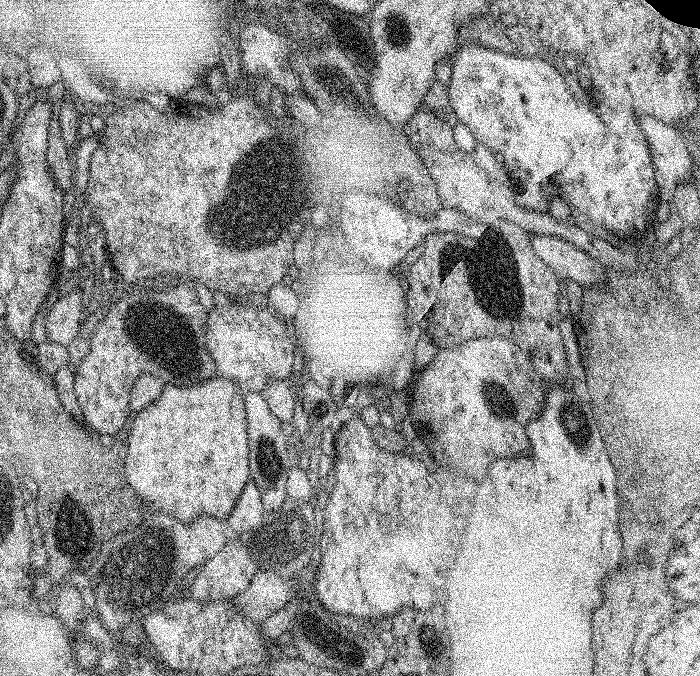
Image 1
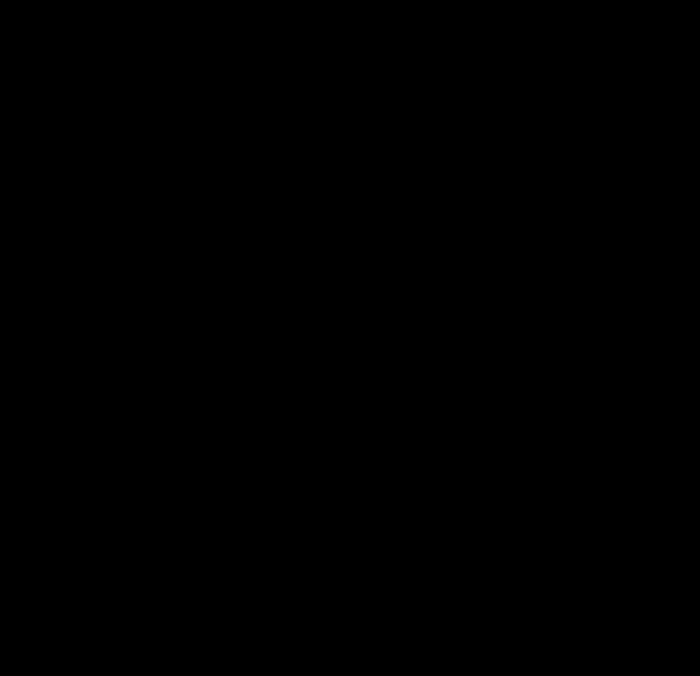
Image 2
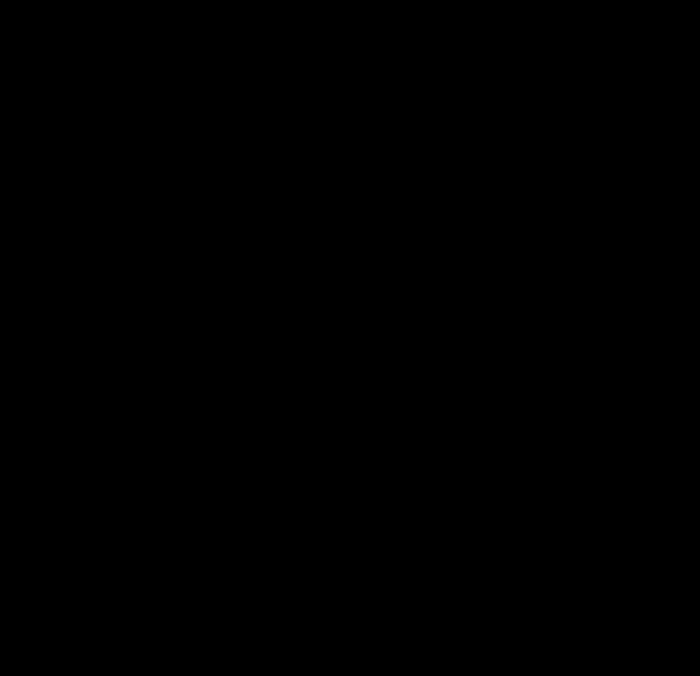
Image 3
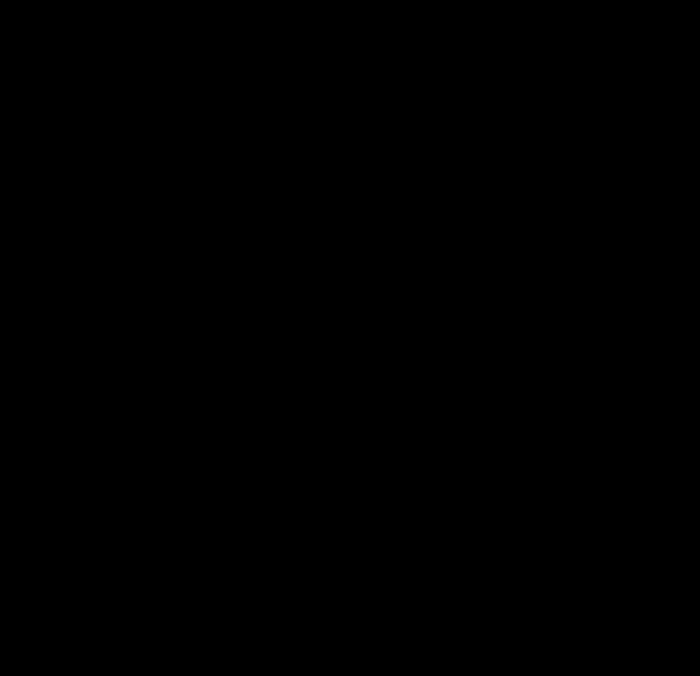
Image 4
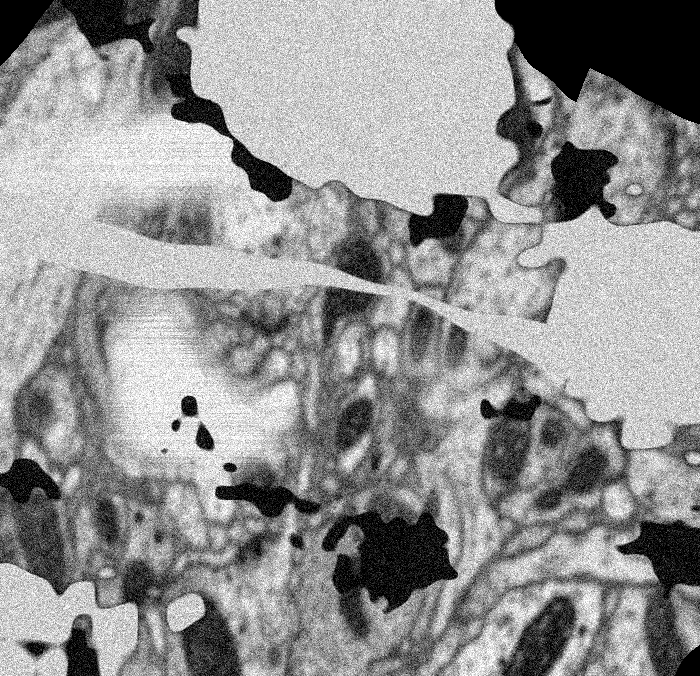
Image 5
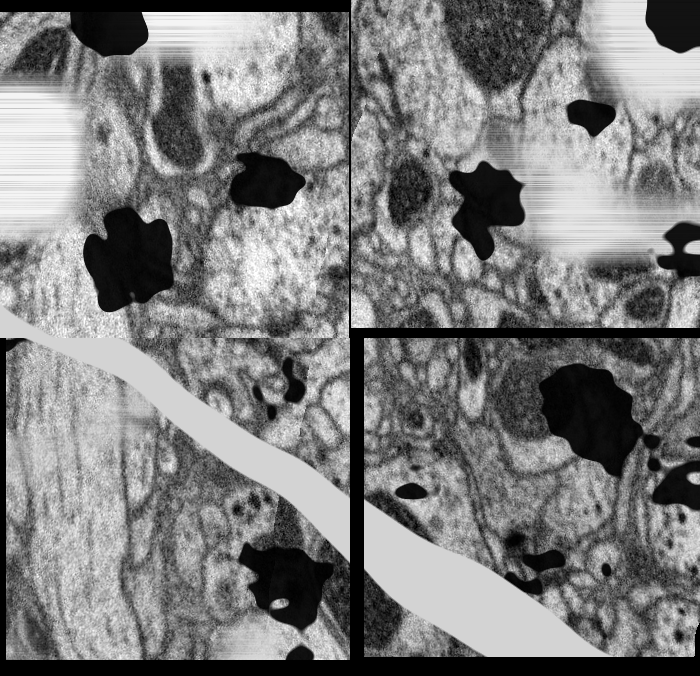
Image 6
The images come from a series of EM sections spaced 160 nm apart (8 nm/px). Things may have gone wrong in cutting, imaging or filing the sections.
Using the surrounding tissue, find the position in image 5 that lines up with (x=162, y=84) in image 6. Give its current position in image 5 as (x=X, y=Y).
(x=179, y=14)

